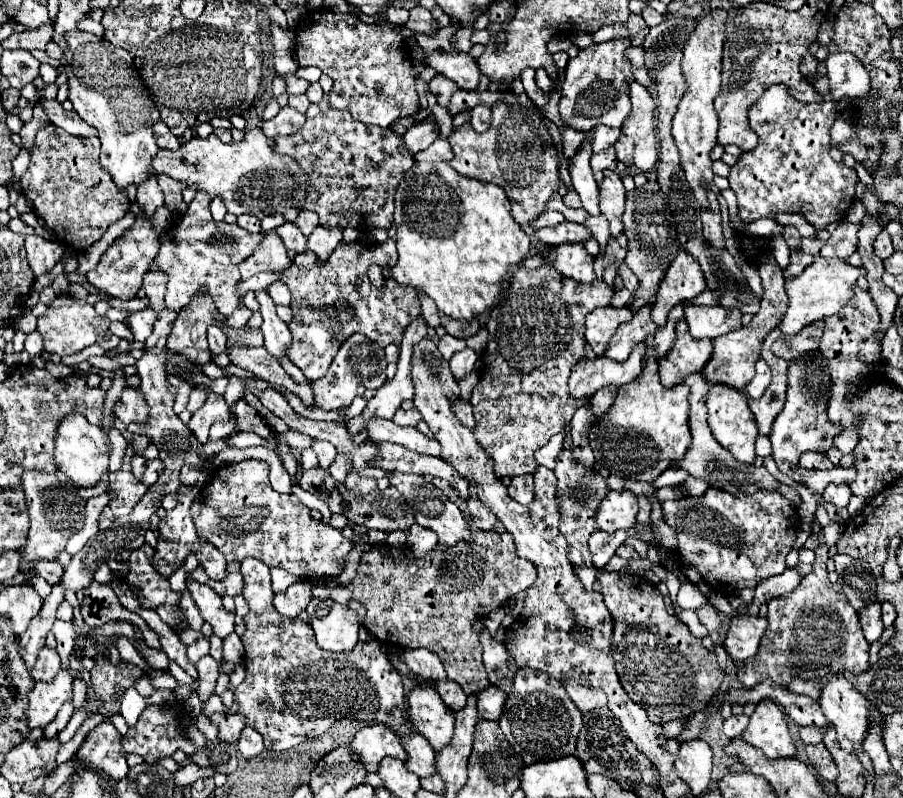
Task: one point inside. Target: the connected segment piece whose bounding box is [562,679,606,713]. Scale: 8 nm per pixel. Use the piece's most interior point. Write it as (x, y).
(585, 699)

